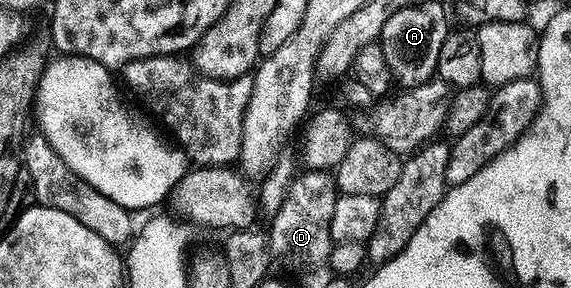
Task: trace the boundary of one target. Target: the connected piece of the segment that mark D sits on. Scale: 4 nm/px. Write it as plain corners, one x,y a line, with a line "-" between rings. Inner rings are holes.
305,171
291,181
280,210
272,219
268,228
268,239
273,257
281,264
294,270
310,270
329,261
333,248
333,238
330,234
330,222
338,197
337,179
329,172
-
324,182
324,186
320,184
-
328,188
330,190
318,190

